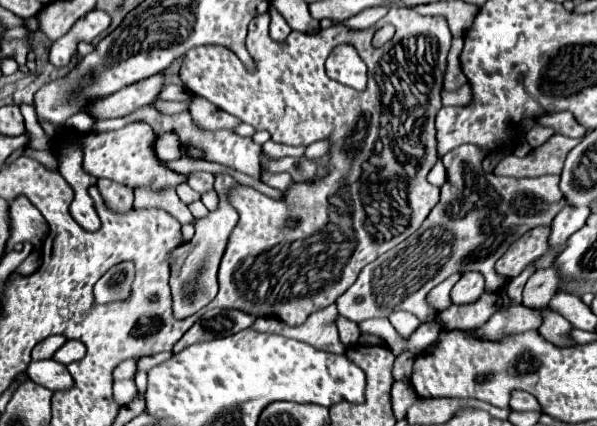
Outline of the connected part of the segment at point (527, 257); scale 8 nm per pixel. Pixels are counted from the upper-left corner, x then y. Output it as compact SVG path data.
M535 229L525 237L521 237L517 245L511 245L511 249L495 263L497 271L513 279L529 263L533 263L536 270L552 268L555 253L547 253L547 235L549 235L549 229Z

